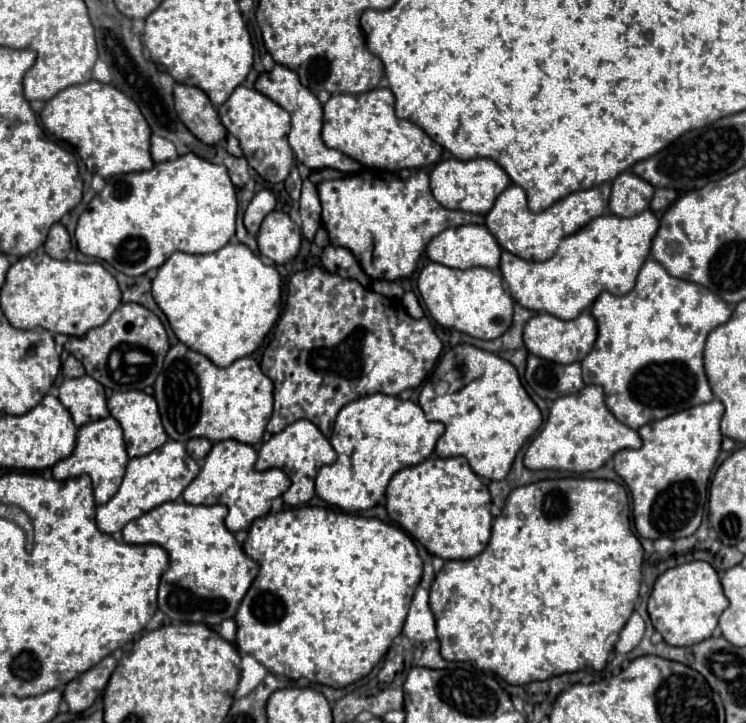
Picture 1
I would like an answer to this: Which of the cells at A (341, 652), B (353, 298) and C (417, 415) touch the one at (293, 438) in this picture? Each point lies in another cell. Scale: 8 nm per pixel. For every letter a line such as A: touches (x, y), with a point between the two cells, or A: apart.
A: touches (296, 506)
B: touches (298, 420)
C: touches (326, 464)

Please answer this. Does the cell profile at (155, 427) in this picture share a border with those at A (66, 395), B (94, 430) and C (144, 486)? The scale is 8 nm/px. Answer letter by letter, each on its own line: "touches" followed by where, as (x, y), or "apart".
A: touches (107, 407)
B: touches (123, 434)
C: touches (151, 451)

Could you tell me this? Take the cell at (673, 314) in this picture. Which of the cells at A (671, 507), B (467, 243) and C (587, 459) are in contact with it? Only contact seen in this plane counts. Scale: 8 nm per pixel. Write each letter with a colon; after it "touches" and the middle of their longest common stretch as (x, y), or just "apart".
A: touches (675, 412)
B: apart
C: touches (608, 408)

